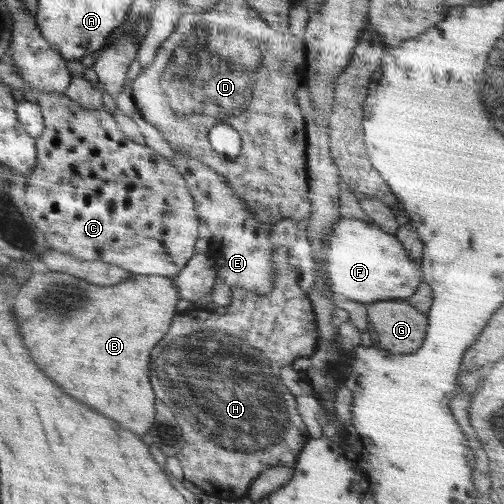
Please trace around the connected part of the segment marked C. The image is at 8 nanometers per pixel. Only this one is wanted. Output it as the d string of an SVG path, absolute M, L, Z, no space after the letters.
M51 93L48 95L39 94L37 99L45 129L35 139L37 164L34 166L34 170L26 175L25 201L27 202L28 209L30 209L30 216L32 221L34 221L35 227L46 238L48 248L78 257L79 259L114 264L130 271L134 275L158 275L172 279L186 266L190 257L195 254L194 248L198 240L198 226L200 224L194 199L189 193L188 186L182 175L174 168L170 161L164 158L164 156L160 156L152 148L128 140L118 127L112 114L105 112L103 108L84 109L78 107L74 101L65 95L52 95Z

